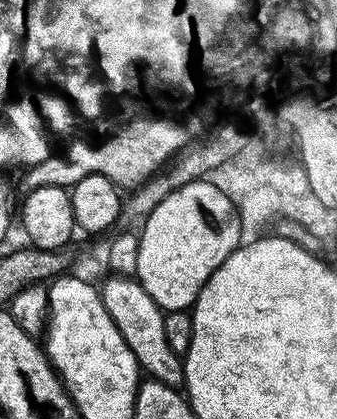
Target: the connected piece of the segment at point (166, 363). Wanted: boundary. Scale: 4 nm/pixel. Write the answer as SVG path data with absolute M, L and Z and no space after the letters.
M110 275L108 277L110 278L100 285L102 302L108 315L112 315L112 323L116 323L116 331L124 335L124 343L128 343L132 355L138 361L139 370L147 378L177 386L182 375L183 358L174 353L172 347L168 347L167 336L164 335L166 313L133 276Z

